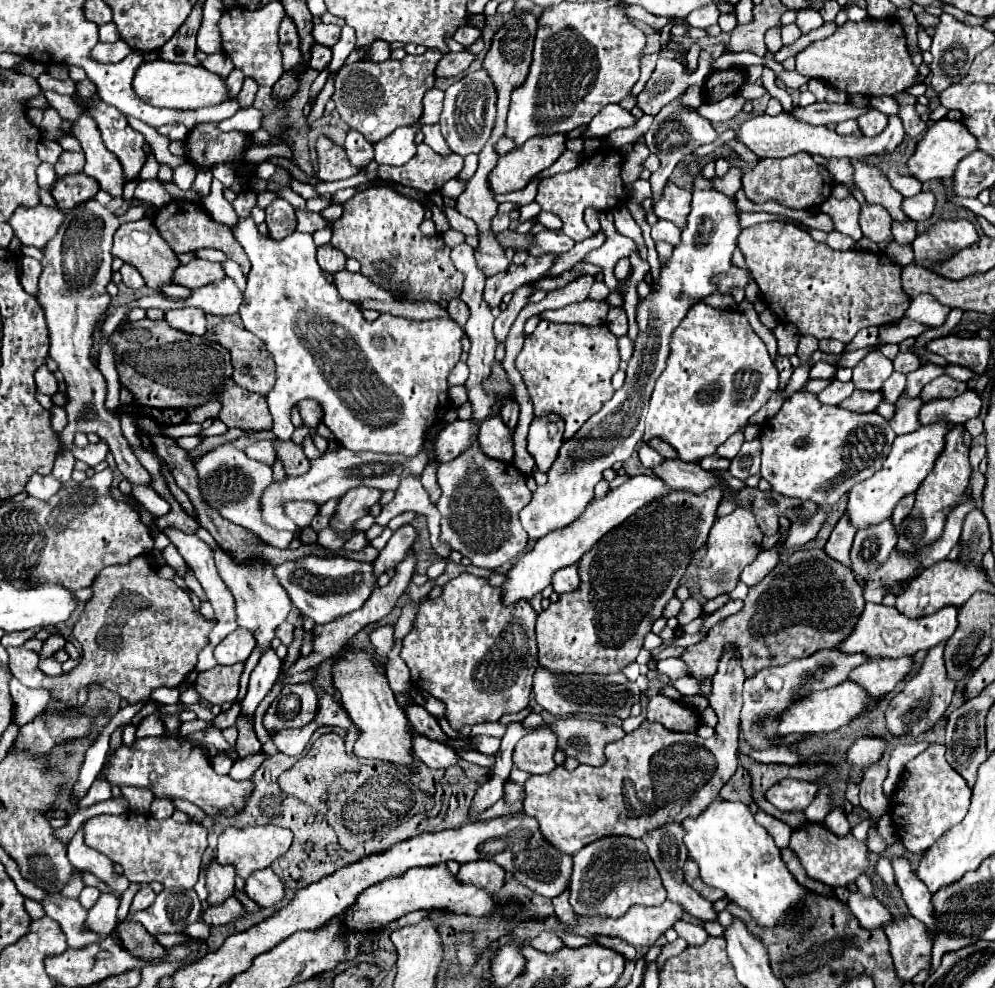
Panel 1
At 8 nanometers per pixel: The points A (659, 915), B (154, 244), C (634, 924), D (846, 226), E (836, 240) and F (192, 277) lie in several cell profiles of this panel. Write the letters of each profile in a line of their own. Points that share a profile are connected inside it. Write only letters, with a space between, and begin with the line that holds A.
A C
B
D
E
F

